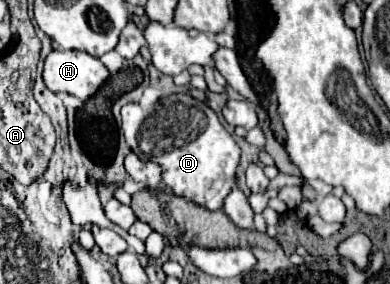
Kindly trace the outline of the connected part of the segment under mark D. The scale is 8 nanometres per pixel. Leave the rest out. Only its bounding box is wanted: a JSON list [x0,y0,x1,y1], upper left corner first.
[121,94,239,210]

